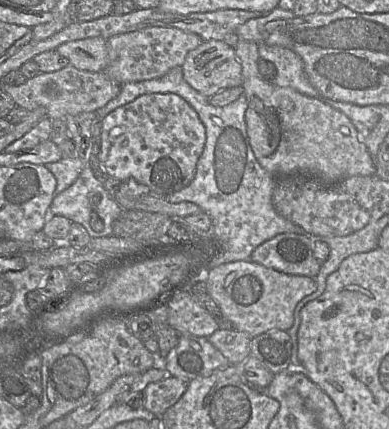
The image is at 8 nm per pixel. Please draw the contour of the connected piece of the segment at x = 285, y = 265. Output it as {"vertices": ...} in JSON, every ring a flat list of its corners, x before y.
{"vertices":[[282,233,260,244,250,260,289,275,315,278,322,263,313,254,314,239,305,233]]}

